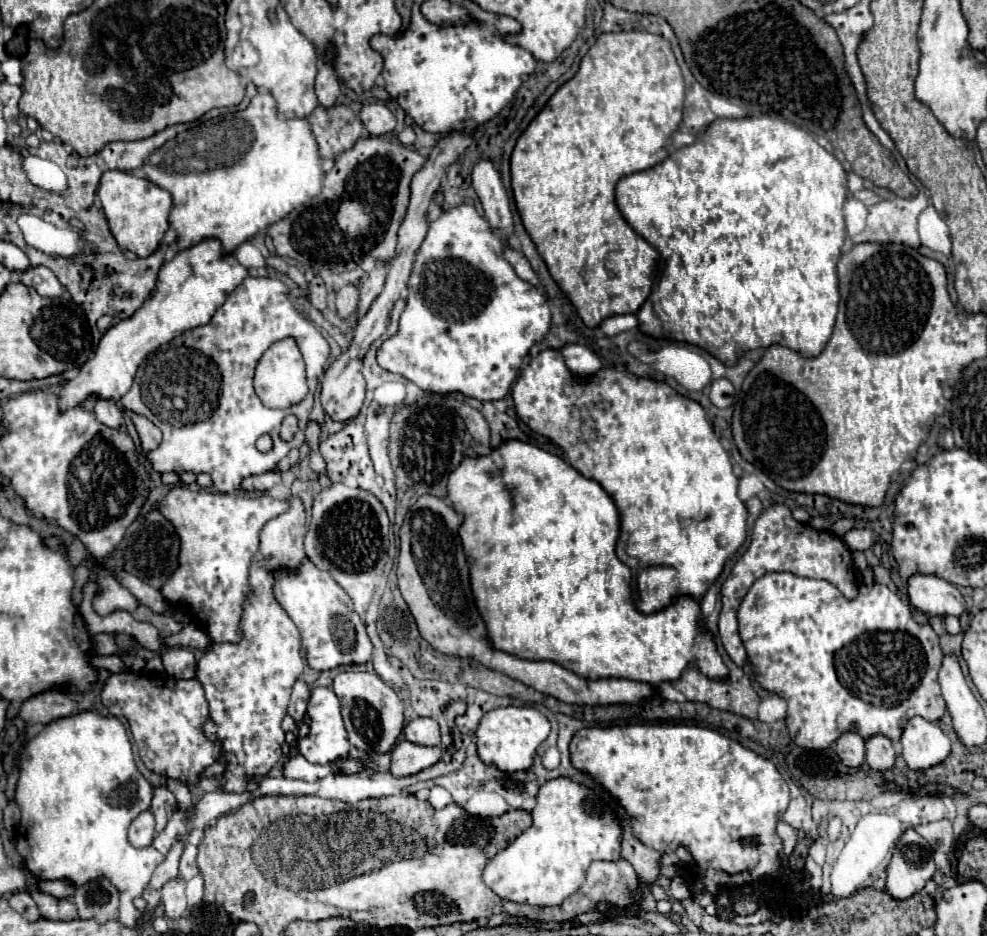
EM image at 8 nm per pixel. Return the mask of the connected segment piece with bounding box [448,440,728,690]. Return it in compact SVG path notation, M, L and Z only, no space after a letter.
M510 440L510 442L502 444L500 448L493 449L492 453L486 456L467 457L464 462L461 462L458 468L450 474L448 498L450 498L450 502L454 506L454 510L464 514L464 522L458 531L458 535L462 538L462 544L464 544L464 554L468 558L468 566L470 566L470 560L472 560L472 572L470 572L472 592L474 592L478 610L480 610L480 614L482 614L482 618L486 622L488 636L490 636L492 644L498 650L508 652L512 656L520 656L524 660L552 660L552 662L572 670L574 674L578 674L582 678L588 678L588 680L624 678L624 680L634 680L634 682L646 682L646 684L654 686L656 690L660 690L662 682L678 680L682 676L682 672L686 668L690 668L690 666L696 666L698 672L708 676L710 680L726 680L728 678L728 668L726 668L726 664L722 662L722 658L720 658L720 654L716 650L714 636L712 636L712 632L706 630L706 624L702 622L702 610L700 610L700 602L698 600L694 600L692 596L680 596L670 606L664 606L662 610L656 610L656 612L650 612L650 614L644 614L644 612L640 612L636 608L634 598L632 598L632 576L630 576L632 572L616 556L616 542L618 542L618 536L620 536L620 514L618 514L618 508L616 508L614 500L600 488L600 484L596 484L590 478L584 478L566 460L562 460L558 456L552 456L552 454L544 452L543 449L530 446L526 442Z

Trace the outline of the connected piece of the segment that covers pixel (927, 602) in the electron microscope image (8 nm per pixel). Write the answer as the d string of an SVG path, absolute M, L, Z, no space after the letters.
M922 574L912 576L908 580L908 596L918 610L930 616L960 618L962 614L968 612L966 600L960 594L960 590L938 576L922 576Z

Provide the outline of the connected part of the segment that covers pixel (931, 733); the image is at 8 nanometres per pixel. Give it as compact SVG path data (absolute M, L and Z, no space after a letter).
M914 716L900 736L902 756L910 770L926 770L940 764L950 754L950 740L936 722Z

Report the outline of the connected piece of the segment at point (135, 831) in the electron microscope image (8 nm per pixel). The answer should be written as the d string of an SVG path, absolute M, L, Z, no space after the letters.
M146 810L146 812L136 816L136 820L130 824L128 840L136 848L144 848L144 846L152 844L152 840L154 840L154 816L152 816L152 812Z

